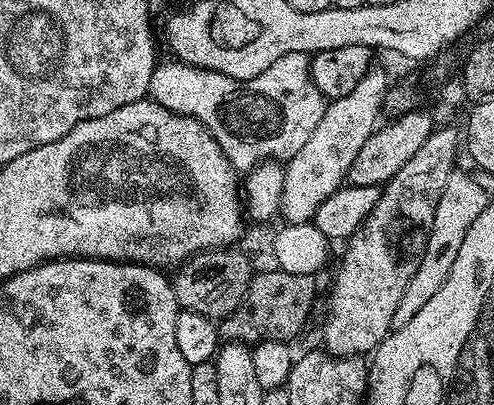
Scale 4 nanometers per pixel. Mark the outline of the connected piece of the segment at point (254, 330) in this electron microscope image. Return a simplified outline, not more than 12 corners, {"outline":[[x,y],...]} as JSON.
{"outline":[[253,273],[221,339],[291,343],[308,322],[317,279]]}

